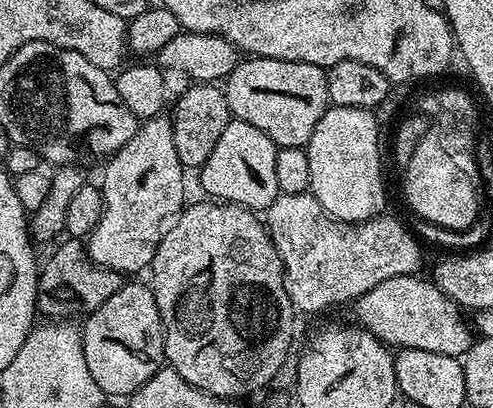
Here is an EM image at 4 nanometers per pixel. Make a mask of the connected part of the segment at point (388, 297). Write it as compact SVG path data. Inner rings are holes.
M406 274L393 276L393 280L381 280L377 288L355 299L354 321L388 347L462 359L473 341L472 327L467 318L463 319L464 311L452 298L445 296L445 292L441 292L434 282L419 277Z

